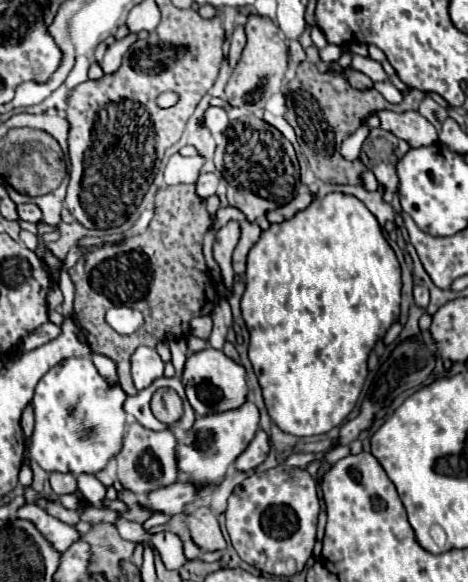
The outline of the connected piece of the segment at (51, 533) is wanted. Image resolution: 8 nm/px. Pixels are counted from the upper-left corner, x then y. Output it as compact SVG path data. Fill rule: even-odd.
M24 504L16 512L16 516L22 520L30 520L40 530L40 534L52 544L52 548L58 552L64 552L72 542L76 542L80 538L78 530L74 526L60 522L58 518L50 516L46 510L42 510L36 504Z

